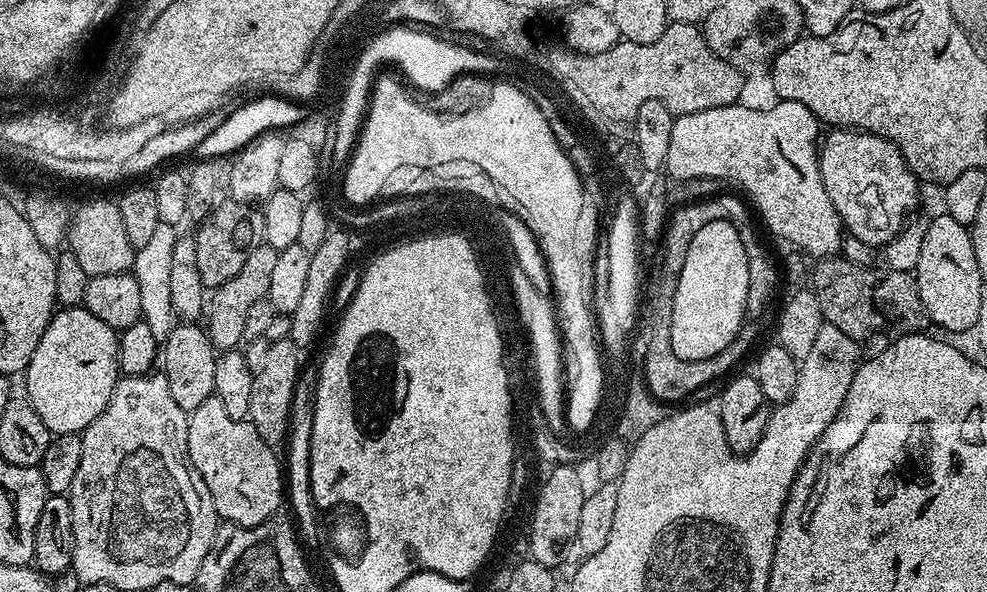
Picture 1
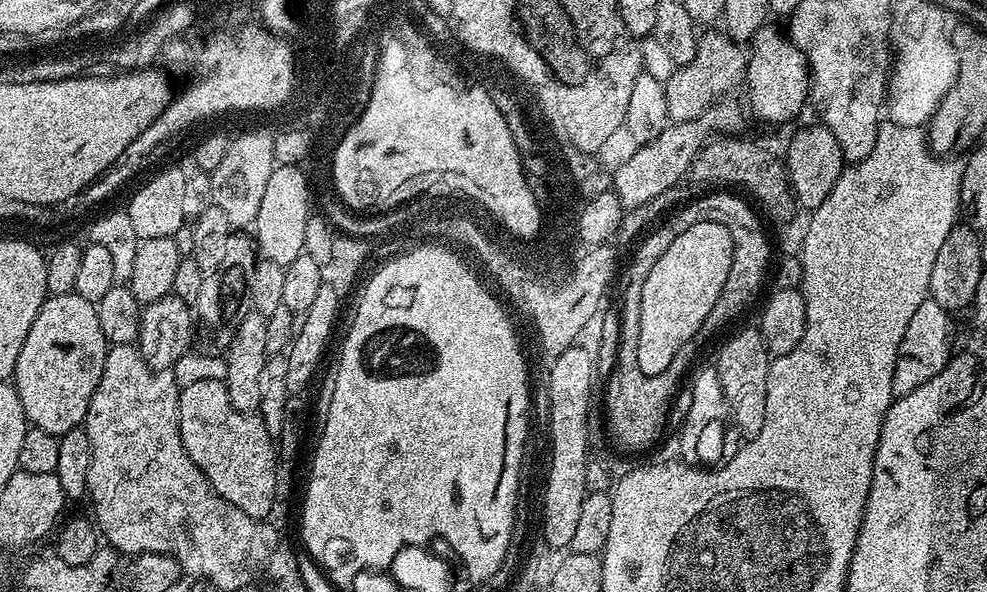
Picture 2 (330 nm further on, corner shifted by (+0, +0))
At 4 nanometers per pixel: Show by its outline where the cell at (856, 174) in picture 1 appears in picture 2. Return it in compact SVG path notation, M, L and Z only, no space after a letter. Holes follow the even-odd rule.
M724 98L713 103L696 120L687 120L681 124L669 123L668 128L662 130L662 134L658 134L658 138L639 145L632 150L636 152L630 153L617 166L616 173L615 170L611 173L610 184L617 198L624 203L625 209L642 206L643 203L650 202L658 194L680 183L710 134L736 134L741 131L740 123L743 122L744 116L740 113L739 106L728 99L732 98Z

